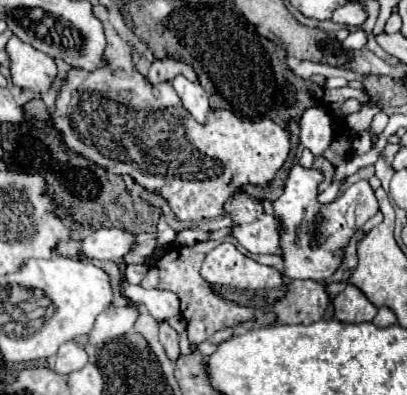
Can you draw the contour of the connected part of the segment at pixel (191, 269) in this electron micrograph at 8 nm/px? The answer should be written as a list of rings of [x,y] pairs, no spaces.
[[[207,240],[207,242],[193,244],[193,246],[181,246],[177,250],[169,250],[163,258],[159,258],[149,268],[149,272],[141,280],[141,286],[143,288],[167,288],[167,290],[171,290],[175,294],[181,294],[181,316],[187,322],[187,334],[189,334],[189,342],[191,344],[199,344],[199,342],[207,340],[217,330],[235,328],[239,322],[251,318],[251,314],[253,314],[251,308],[235,306],[233,302],[227,302],[225,298],[219,298],[209,288],[209,284],[199,276],[201,262],[211,252],[211,248],[215,248],[217,244],[219,242]]]

